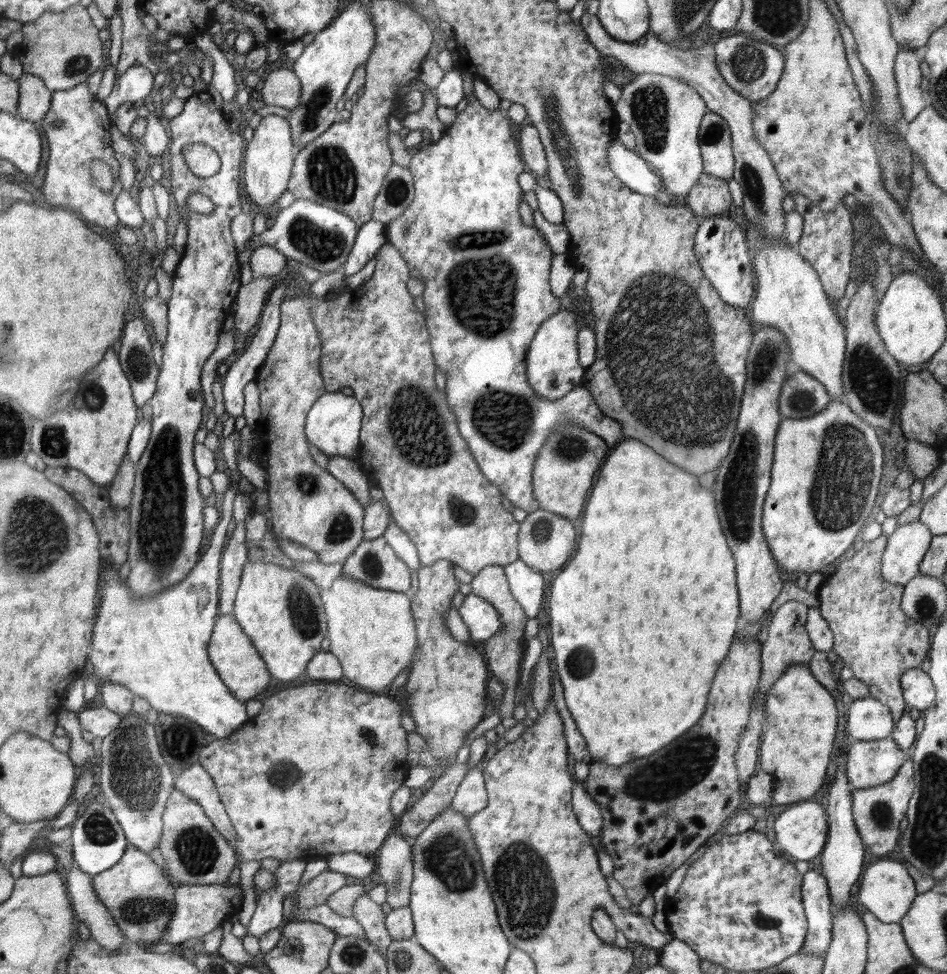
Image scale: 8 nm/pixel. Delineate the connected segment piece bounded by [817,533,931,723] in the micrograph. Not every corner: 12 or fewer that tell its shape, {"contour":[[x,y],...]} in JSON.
{"contour":[[887,537],[840,561],[817,593],[833,651],[905,713],[901,676],[930,634],[884,580]]}

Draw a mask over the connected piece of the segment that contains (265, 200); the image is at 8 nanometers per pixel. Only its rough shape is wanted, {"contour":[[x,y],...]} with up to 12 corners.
{"contour":[[279,115],[262,117],[245,148],[244,186],[274,213],[297,150]]}

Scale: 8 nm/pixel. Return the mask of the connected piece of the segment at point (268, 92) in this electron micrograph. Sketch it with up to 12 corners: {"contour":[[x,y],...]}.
{"contour":[[290,69],[272,71],[260,104],[290,111],[300,104],[301,82]]}

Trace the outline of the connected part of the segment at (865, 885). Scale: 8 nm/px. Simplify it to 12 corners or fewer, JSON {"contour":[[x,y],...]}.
{"contour":[[901,858],[862,875],[860,909],[900,923],[917,895]]}

